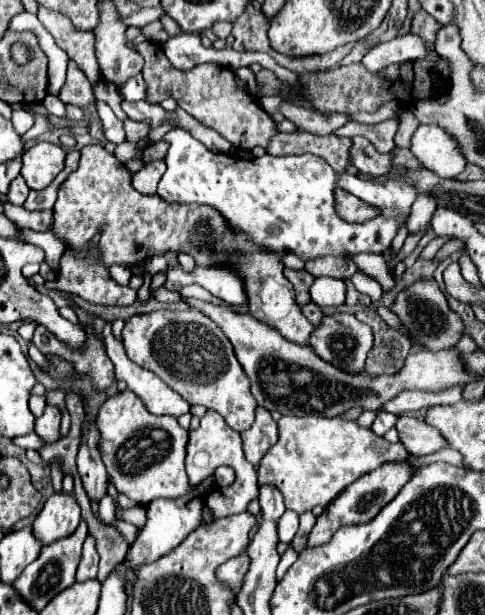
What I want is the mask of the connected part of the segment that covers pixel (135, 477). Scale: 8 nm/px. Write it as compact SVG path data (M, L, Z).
M129 389L107 399L95 419L99 429L99 453L103 457L109 481L129 499L147 505L157 497L181 497L191 485L185 473L187 431L175 417L151 415Z

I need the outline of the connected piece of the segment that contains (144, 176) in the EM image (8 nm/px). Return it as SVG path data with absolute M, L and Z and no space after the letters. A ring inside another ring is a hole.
M151 161L145 163L141 171L133 173L131 185L143 193L143 195L155 195L157 193L157 183L165 173L165 161Z

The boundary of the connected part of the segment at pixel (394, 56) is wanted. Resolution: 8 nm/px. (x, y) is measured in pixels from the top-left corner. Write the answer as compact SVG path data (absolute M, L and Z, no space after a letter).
M405 33L403 37L391 39L387 43L379 43L375 45L365 57L363 57L363 65L377 73L381 69L385 69L391 63L403 63L403 61L413 61L413 59L421 59L427 55L427 47L425 41L413 33Z

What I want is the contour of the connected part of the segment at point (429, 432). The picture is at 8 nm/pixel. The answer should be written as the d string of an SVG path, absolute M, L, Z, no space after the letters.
M409 415L399 417L397 431L399 431L401 443L411 455L429 455L447 447L447 441L443 441L443 435L435 427Z

